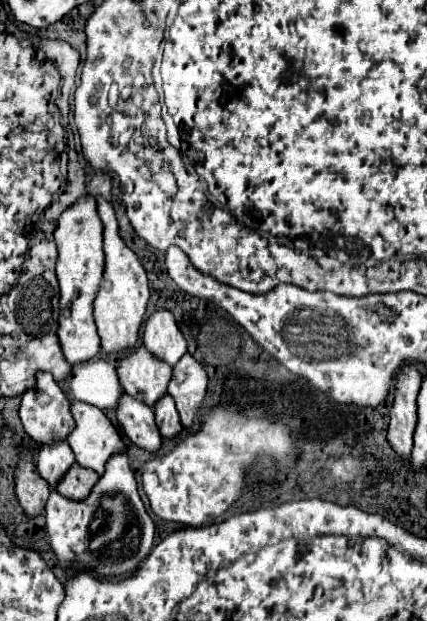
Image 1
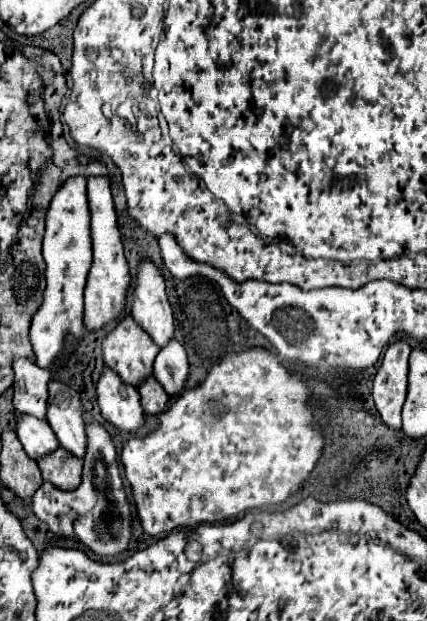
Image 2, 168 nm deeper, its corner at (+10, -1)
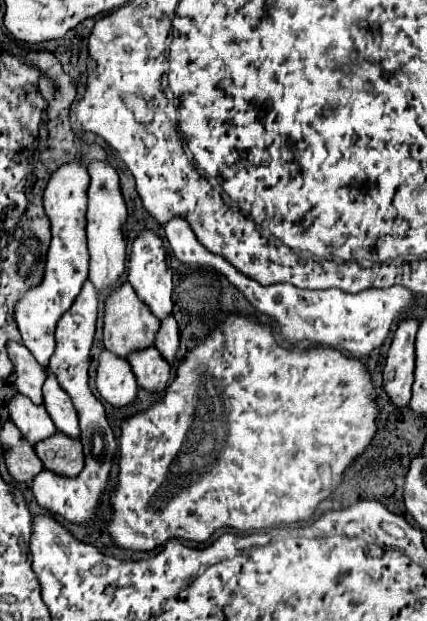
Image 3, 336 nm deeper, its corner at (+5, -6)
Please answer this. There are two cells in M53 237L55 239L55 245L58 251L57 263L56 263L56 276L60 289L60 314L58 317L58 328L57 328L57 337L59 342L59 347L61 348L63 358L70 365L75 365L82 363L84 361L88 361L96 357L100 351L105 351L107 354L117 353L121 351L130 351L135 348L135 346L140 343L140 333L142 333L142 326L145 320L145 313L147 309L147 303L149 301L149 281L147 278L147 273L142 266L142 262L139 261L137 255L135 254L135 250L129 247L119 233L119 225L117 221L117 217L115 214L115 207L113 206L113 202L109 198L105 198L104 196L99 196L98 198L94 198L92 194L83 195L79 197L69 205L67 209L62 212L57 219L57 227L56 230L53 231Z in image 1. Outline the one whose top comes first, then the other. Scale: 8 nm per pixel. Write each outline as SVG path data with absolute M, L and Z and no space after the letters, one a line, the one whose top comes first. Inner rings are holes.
M92 194L83 195L69 205L57 219L56 230L53 231L55 245L58 251L56 263L56 276L60 289L60 314L58 317L57 337L63 358L70 365L88 361L96 357L101 351L101 340L97 333L97 326L93 317L94 299L98 286L102 281L105 268L105 255L103 250L103 224L97 212L97 198Z
M97 198L97 212L103 224L105 268L93 304L93 317L101 340L101 350L107 354L130 351L140 343L140 333L149 301L147 273L135 250L129 247L119 233L115 207L109 198Z

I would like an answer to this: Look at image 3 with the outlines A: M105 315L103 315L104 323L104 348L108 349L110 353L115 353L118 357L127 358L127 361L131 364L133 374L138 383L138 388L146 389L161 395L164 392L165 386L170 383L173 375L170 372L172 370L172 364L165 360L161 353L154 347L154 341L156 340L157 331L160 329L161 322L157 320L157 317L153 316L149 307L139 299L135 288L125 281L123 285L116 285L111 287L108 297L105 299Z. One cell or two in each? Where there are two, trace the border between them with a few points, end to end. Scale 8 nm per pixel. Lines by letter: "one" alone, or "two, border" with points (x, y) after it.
A: two, border (153, 346), (134, 351), (125, 357)

